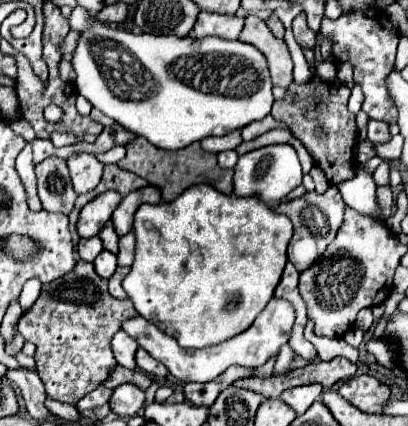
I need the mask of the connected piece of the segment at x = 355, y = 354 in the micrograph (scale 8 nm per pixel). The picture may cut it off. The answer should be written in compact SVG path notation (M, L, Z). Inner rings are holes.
M308 320L305 330L305 338L310 341L318 351L318 357L324 361L330 361L337 356L347 358L352 363L357 363L359 358L359 350L352 347L344 339L330 339L328 337L320 337L314 333L314 324Z

